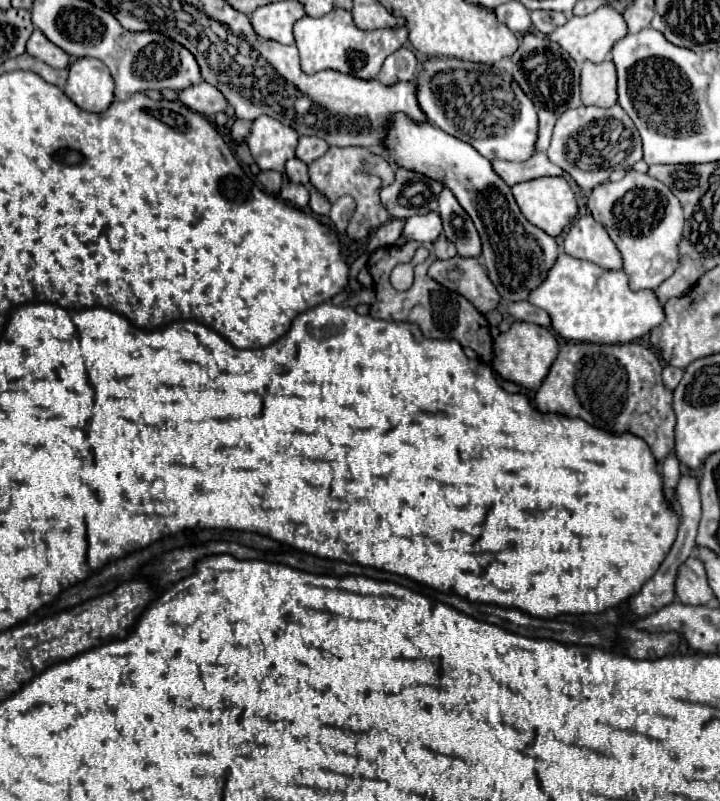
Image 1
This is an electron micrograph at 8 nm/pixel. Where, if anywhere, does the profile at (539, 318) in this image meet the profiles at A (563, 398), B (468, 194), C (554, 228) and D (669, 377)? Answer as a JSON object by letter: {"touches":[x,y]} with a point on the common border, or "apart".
{"A":"apart","B":{"touches":[516,301]},"C":"apart","D":"apart"}

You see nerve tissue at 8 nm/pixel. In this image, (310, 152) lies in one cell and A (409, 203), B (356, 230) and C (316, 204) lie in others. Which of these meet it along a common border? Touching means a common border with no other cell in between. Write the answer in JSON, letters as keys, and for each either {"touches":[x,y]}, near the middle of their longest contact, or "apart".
{"A":"apart","B":{"touches":[320,156]},"C":"apart"}

